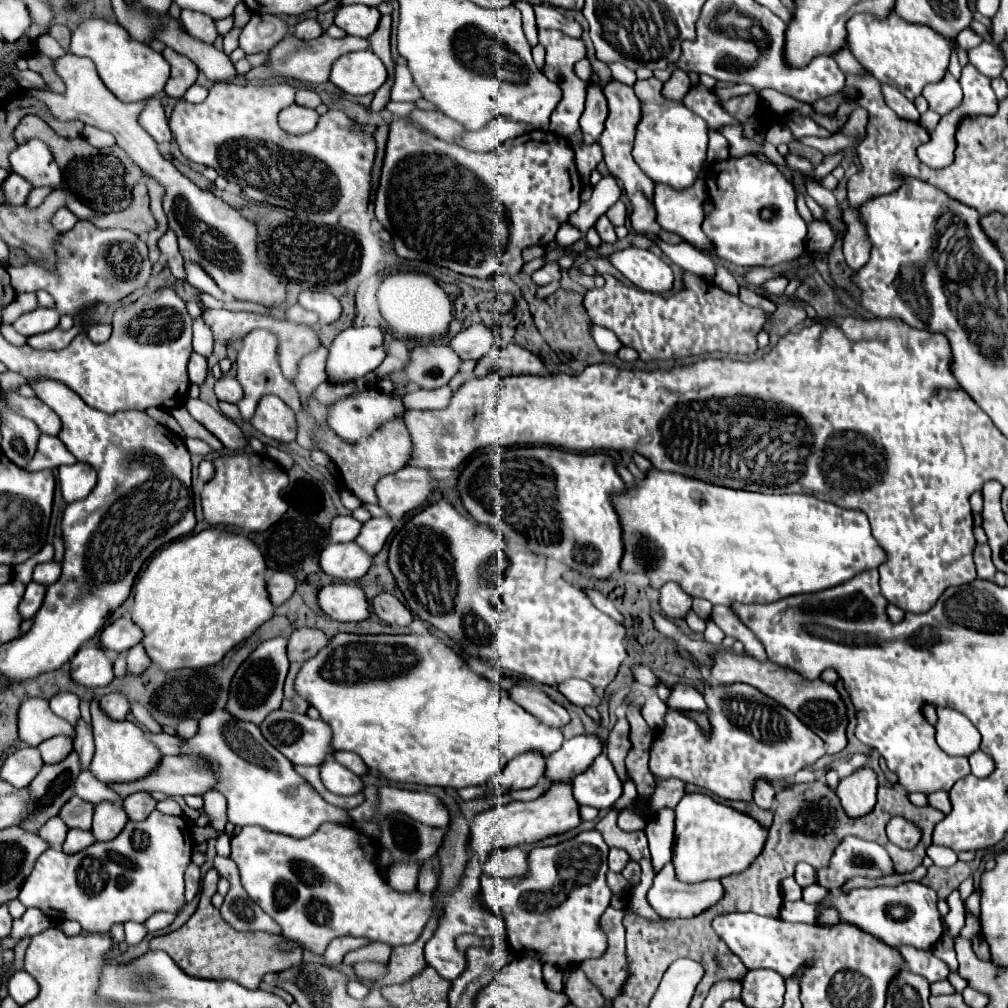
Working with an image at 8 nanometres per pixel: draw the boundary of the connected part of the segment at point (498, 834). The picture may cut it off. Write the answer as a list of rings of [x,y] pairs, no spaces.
[[[552,782],[550,788],[530,802],[508,802],[500,806],[492,806],[476,816],[470,832],[470,850],[472,858],[484,858],[498,846],[516,846],[516,844],[532,844],[550,834],[560,834],[570,828],[576,828],[582,822],[580,806],[572,796],[572,782]]]

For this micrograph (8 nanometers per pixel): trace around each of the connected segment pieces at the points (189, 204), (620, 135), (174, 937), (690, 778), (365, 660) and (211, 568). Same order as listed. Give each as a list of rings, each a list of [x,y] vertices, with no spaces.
[[[66,54],[54,60],[58,75],[66,84],[64,94],[47,94],[38,89],[24,91],[24,95],[34,97],[46,104],[56,120],[80,120],[84,124],[108,130],[114,134],[116,144],[140,164],[144,174],[154,176],[166,188],[164,196],[164,212],[168,216],[168,226],[176,230],[180,252],[186,260],[196,260],[214,280],[216,284],[232,294],[236,300],[248,300],[264,306],[278,306],[286,300],[284,284],[280,278],[260,264],[256,256],[256,226],[246,220],[238,210],[216,198],[212,192],[198,188],[186,176],[182,176],[172,162],[162,158],[158,152],[158,144],[152,136],[138,124],[138,116],[144,110],[148,100],[140,100],[134,104],[126,104],[118,100],[100,80],[92,60]]]
[[[610,82],[606,88],[604,88],[604,96],[608,98],[608,106],[610,106],[610,114],[608,114],[608,120],[606,120],[606,130],[602,132],[600,136],[600,146],[604,150],[604,162],[608,166],[608,170],[612,172],[612,176],[616,180],[622,182],[622,188],[626,192],[626,198],[628,198],[628,204],[630,204],[630,224],[636,232],[644,234],[644,232],[650,232],[650,234],[658,234],[662,240],[670,242],[670,244],[680,244],[684,242],[684,238],[680,238],[678,234],[672,234],[672,232],[666,232],[660,228],[660,224],[656,222],[656,208],[652,204],[652,198],[654,198],[654,184],[652,180],[648,180],[648,176],[644,176],[644,172],[640,172],[638,164],[632,160],[632,144],[634,144],[634,136],[636,136],[636,126],[642,118],[642,110],[640,110],[640,100],[636,98],[634,90],[622,82]]]
[[[210,868],[202,880],[202,894],[196,912],[190,920],[164,936],[150,940],[150,950],[164,950],[188,976],[206,978],[206,980],[236,980],[248,990],[256,990],[266,972],[280,972],[302,962],[302,944],[296,942],[292,950],[282,950],[280,944],[288,938],[268,932],[236,932],[228,926],[220,912],[212,906],[210,898],[216,894],[220,874],[216,868]]]
[[[748,684],[706,686],[704,698],[712,710],[712,734],[704,734],[690,718],[668,712],[666,728],[654,738],[650,750],[650,768],[656,776],[676,776],[720,798],[752,802],[756,778],[778,782],[778,788],[784,788],[788,786],[786,778],[826,754],[824,742],[790,710]]]
[[[336,634],[326,648],[322,648],[314,658],[306,660],[294,680],[294,690],[298,696],[302,696],[308,704],[312,704],[322,720],[332,728],[332,752],[350,750],[356,752],[370,770],[374,770],[380,778],[394,780],[394,782],[412,782],[412,784],[426,784],[426,786],[442,786],[442,788],[466,788],[466,786],[478,786],[486,784],[490,778],[500,774],[500,770],[518,754],[528,750],[542,750],[542,754],[552,754],[556,748],[560,748],[560,730],[550,728],[542,724],[536,716],[526,712],[520,704],[510,700],[508,692],[496,686],[488,678],[480,678],[474,674],[460,656],[454,654],[446,644],[438,642],[432,634],[408,634],[408,636],[364,636],[364,634]]]
[[[206,528],[160,548],[134,584],[132,620],[144,630],[144,648],[164,670],[206,668],[274,616],[266,590],[266,558],[244,534]]]

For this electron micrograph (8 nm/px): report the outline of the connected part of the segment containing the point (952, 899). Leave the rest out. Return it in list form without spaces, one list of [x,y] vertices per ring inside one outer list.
[[[954,890],[954,894],[948,896],[948,904],[950,904],[950,912],[946,914],[944,922],[948,926],[950,932],[960,932],[964,926],[964,906],[962,906],[962,898],[960,898],[960,890]]]

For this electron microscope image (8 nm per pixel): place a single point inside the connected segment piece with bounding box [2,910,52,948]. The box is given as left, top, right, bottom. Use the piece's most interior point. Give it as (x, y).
(33, 921)

